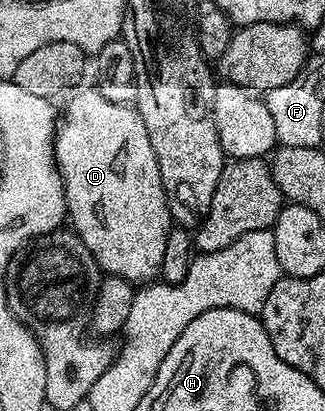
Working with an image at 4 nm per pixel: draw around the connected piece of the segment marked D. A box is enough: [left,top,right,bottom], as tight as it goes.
[55,87,173,283]

